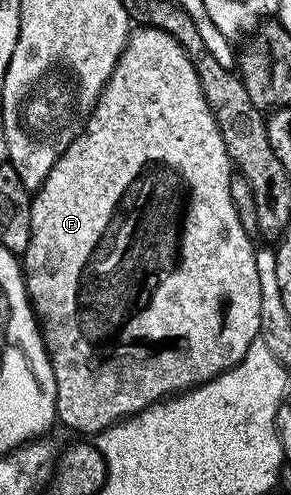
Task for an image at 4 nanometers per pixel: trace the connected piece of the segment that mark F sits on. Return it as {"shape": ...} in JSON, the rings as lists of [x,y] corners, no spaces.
{"shape":[[[150,26],[134,29],[93,115],[33,199],[31,244],[23,255],[23,273],[25,286],[29,289],[29,301],[41,328],[41,339],[55,368],[57,416],[62,427],[65,425],[67,429],[74,430],[77,436],[101,434],[126,418],[134,418],[136,414],[149,410],[158,402],[184,394],[186,390],[226,374],[245,359],[247,352],[251,352],[251,344],[259,341],[263,293],[260,292],[256,268],[258,247],[253,246],[241,223],[241,214],[233,199],[233,174],[235,178],[235,167],[227,152],[223,132],[207,104],[207,96],[203,96],[199,76],[183,44],[179,44],[175,36],[167,36],[167,32]]]}

